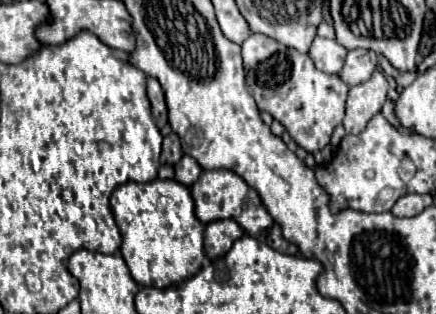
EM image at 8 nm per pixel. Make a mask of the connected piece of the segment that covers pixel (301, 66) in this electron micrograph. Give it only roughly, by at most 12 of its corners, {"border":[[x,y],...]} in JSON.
{"border":[[251,34],[247,90],[313,154],[349,86],[309,54]]}

